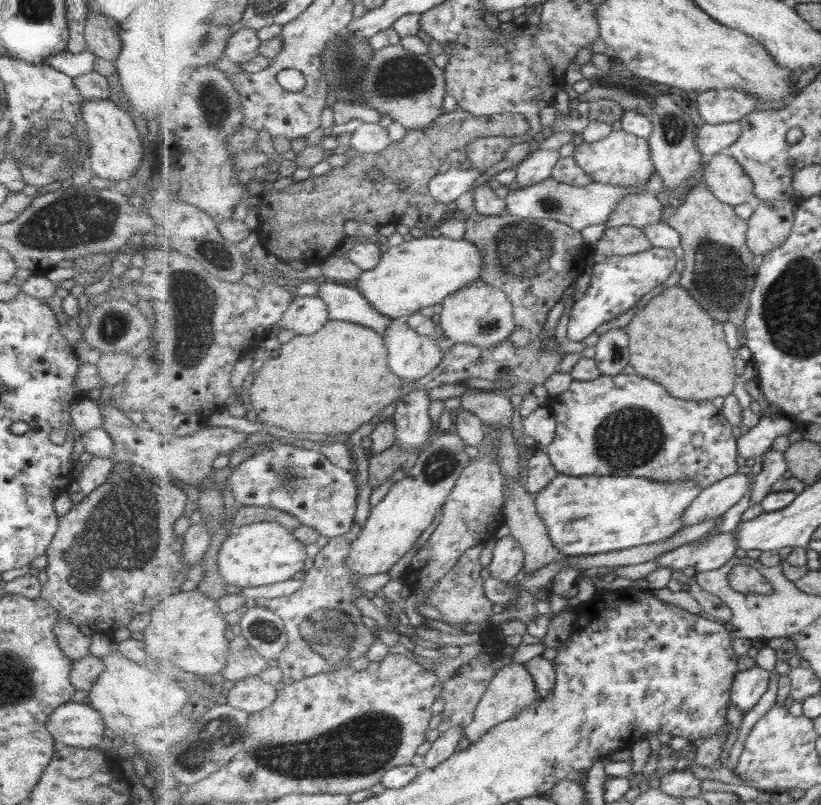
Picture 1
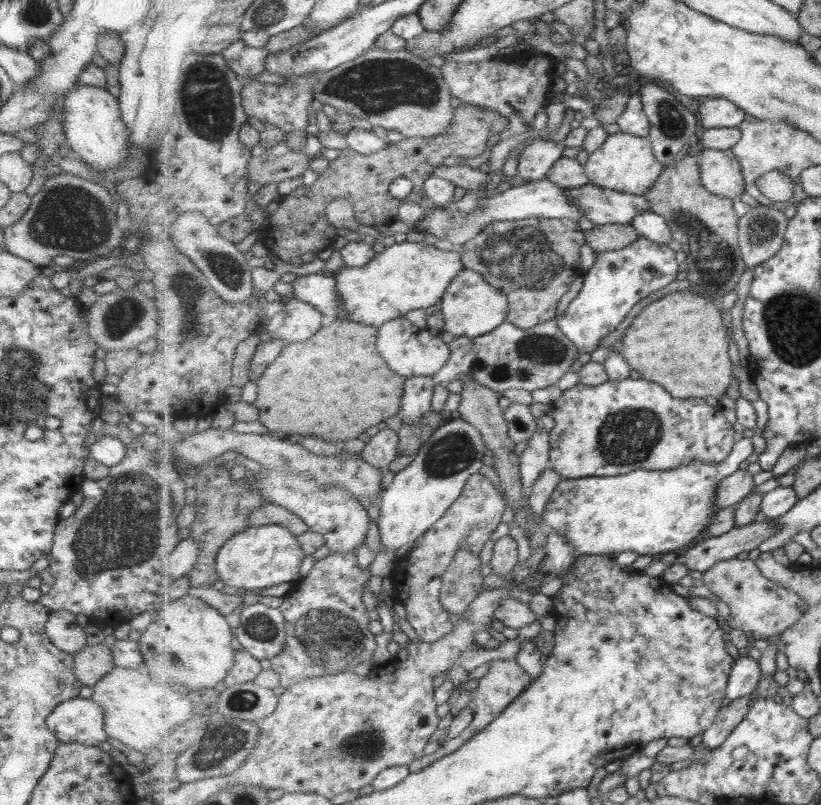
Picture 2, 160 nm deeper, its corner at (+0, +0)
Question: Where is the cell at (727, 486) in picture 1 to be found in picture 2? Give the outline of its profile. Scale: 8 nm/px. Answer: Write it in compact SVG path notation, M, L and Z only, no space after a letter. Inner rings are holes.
M739 470L732 476L727 476L717 489L716 510L729 508L729 506L745 500L752 493L754 487L753 474L749 474L746 470Z

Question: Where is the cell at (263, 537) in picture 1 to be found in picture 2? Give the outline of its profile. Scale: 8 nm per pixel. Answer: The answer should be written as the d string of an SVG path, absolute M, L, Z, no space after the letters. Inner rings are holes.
M278 524L250 525L243 532L234 534L221 548L217 556L217 569L225 585L247 594L283 582L292 584L301 572L305 555L298 537L291 529Z

